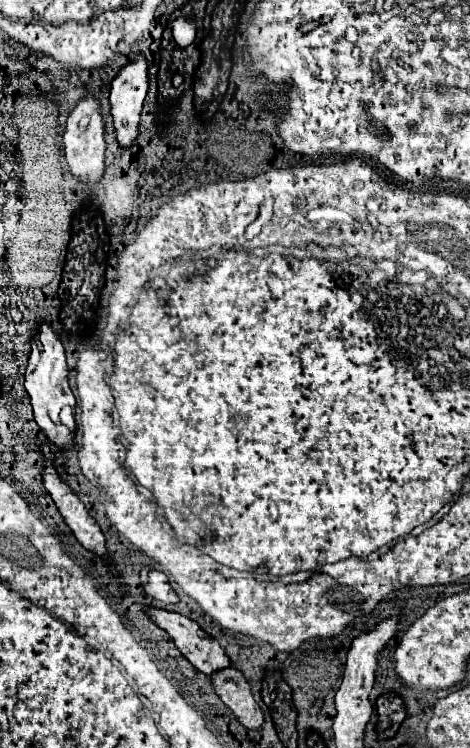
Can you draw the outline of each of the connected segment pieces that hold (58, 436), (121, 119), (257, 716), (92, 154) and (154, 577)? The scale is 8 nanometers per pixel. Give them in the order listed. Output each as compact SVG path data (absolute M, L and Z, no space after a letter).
M42 322L36 336L32 338L32 350L30 350L30 360L28 360L28 368L26 368L26 392L30 396L30 404L34 410L34 418L38 422L38 426L44 430L44 434L48 436L50 442L54 442L58 448L68 448L72 446L72 430L68 430L62 422L60 422L60 410L64 406L72 406L76 404L76 398L68 386L68 366L66 366L66 356L64 356L64 346L58 338L58 334L46 324Z
M138 54L130 60L112 80L110 104L112 118L116 126L116 136L122 146L132 146L138 136L138 122L142 102L148 92L148 60Z
M234 666L220 670L212 676L212 682L220 700L234 712L234 716L244 728L248 730L262 728L262 722L264 722L262 710L254 702L250 684L240 670L236 670Z
M84 96L76 108L70 112L64 132L64 156L72 174L84 182L98 182L104 172L104 118L100 112L100 102L94 96Z
M148 570L148 574L140 574L140 580L142 580L142 586L144 586L144 592L150 594L152 598L156 598L160 602L166 602L166 604L176 604L178 602L178 596L172 590L166 574L156 572L156 570Z

